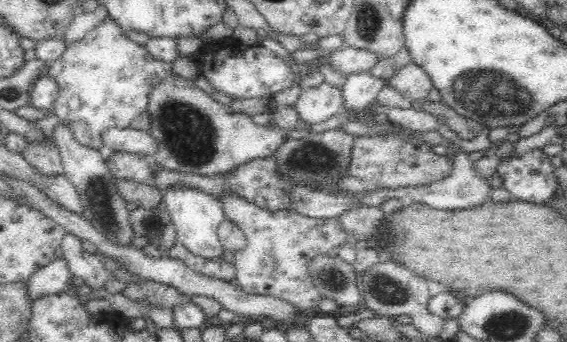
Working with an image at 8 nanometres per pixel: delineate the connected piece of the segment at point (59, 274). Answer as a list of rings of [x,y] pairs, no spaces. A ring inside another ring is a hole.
[[[54,258],[25,281],[27,293],[32,300],[37,300],[39,297],[66,290],[70,277],[71,271],[67,259]]]

